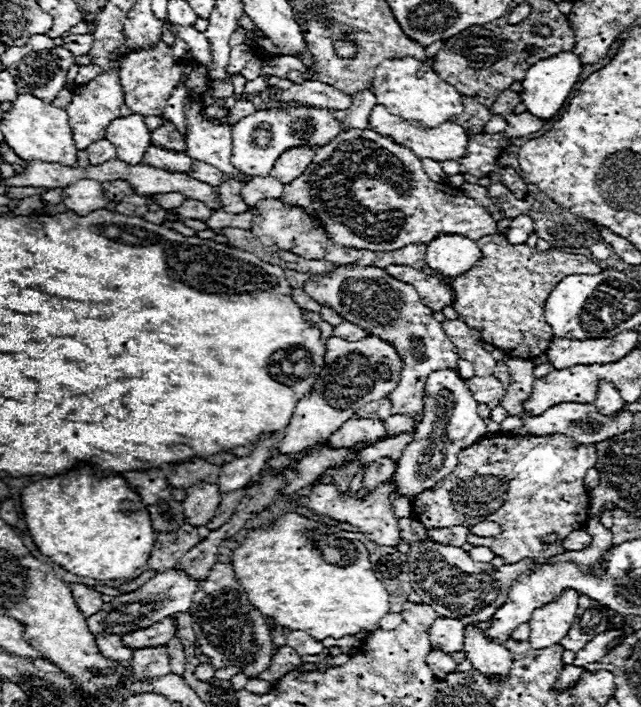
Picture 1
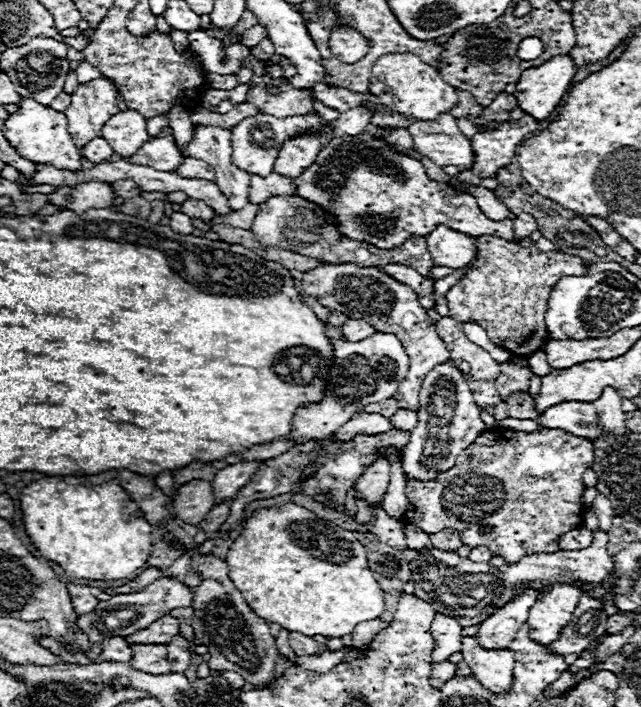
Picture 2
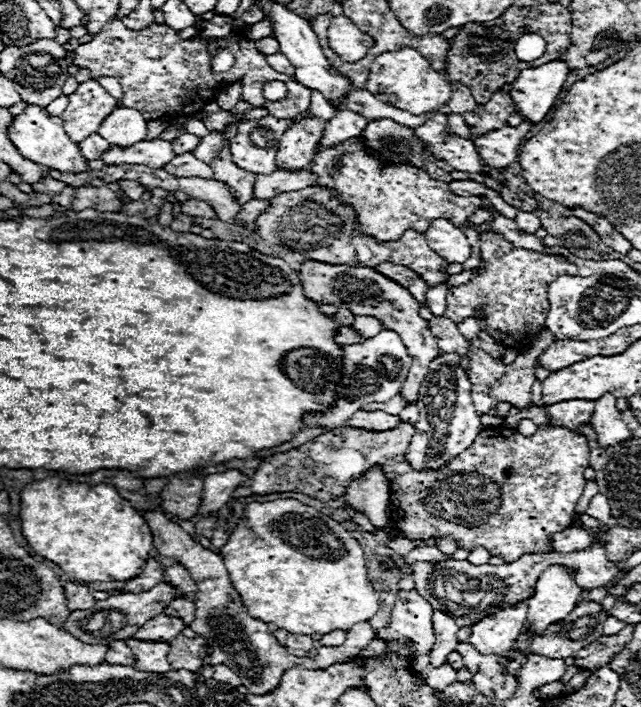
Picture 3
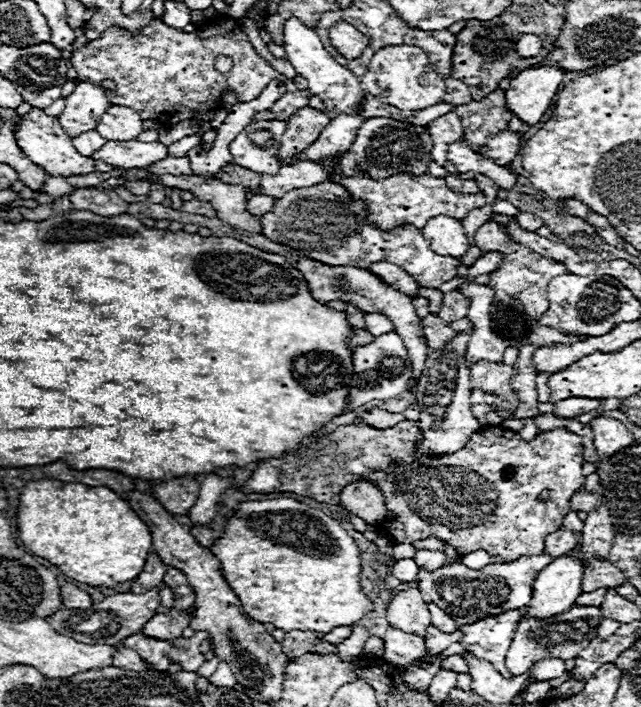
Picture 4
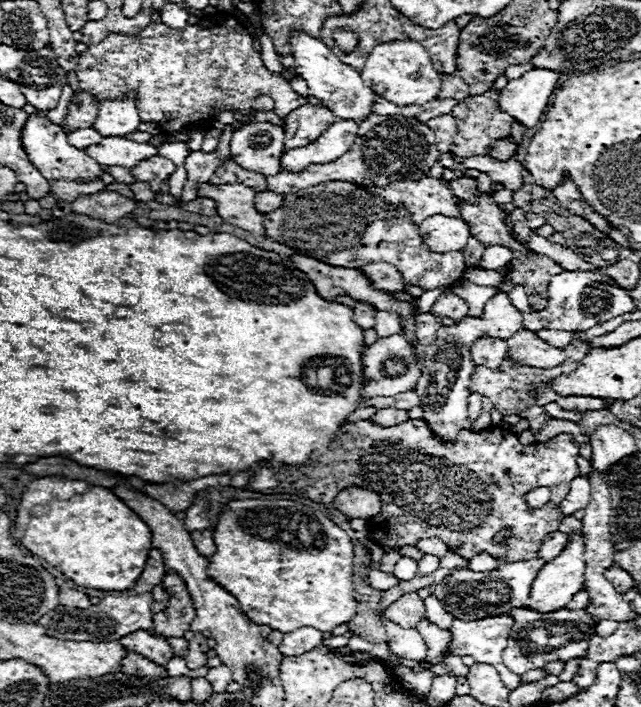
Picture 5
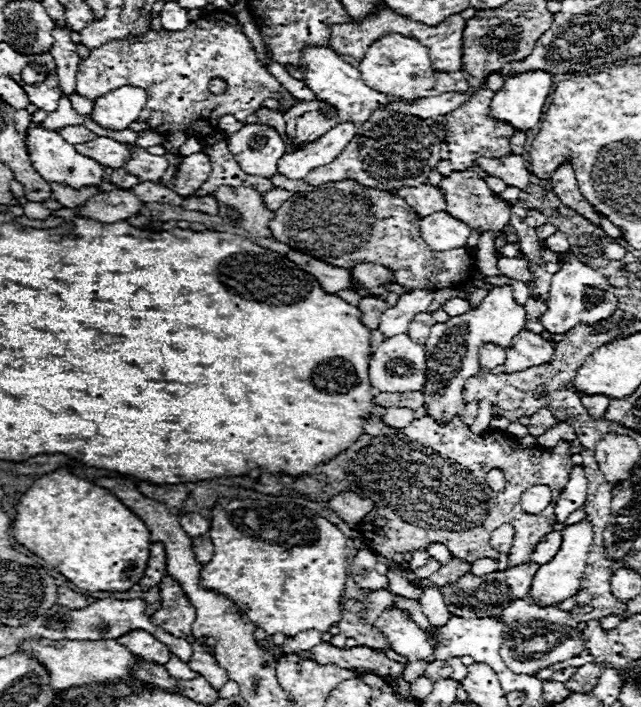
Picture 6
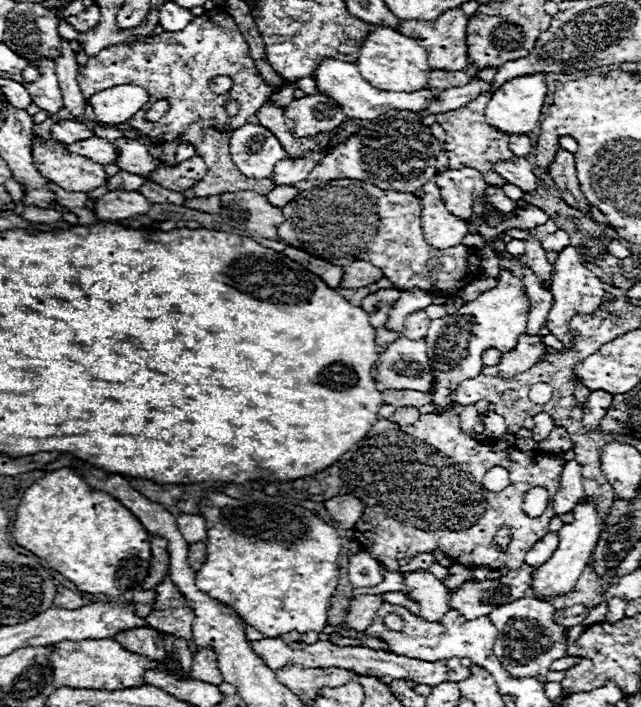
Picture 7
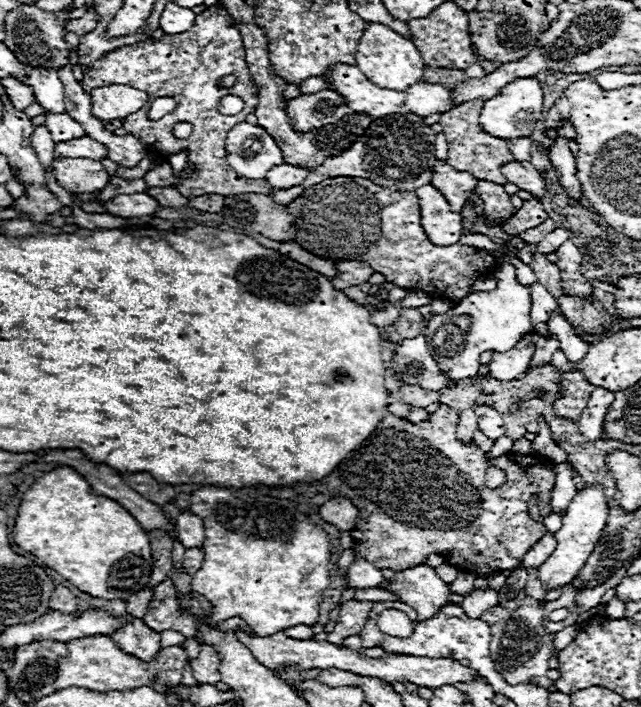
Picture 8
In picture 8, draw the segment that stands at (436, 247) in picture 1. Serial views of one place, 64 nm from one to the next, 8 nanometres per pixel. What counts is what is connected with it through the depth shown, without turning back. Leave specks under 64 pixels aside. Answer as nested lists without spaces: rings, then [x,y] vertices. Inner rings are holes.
[[[432,184],[418,188],[416,194],[422,208],[422,228],[426,230],[430,242],[436,246],[456,244],[464,236],[462,216],[450,212],[446,198]]]

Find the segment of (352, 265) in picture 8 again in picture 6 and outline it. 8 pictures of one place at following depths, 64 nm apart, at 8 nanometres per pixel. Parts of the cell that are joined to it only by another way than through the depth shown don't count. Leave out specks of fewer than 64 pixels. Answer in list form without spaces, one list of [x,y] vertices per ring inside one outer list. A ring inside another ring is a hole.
[[[358,264],[352,268],[354,282],[362,288],[374,288],[374,286],[384,286],[394,282],[394,274],[386,266],[376,266],[376,264]]]

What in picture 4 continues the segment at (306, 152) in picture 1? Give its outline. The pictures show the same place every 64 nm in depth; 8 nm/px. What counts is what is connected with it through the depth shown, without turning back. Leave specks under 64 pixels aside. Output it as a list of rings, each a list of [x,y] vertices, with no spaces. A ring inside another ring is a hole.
[[[310,106],[298,110],[288,118],[288,128],[282,136],[278,160],[280,164],[294,164],[294,156],[306,150],[314,140],[318,140],[320,132],[328,126],[330,118]]]

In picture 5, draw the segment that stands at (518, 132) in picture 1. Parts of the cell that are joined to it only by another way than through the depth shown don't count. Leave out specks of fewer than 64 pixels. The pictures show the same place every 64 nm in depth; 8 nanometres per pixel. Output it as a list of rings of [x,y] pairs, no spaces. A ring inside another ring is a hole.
[[[500,138],[498,142],[494,142],[494,146],[490,146],[490,156],[500,160],[500,162],[506,162],[510,156],[514,156],[518,150],[518,144],[510,138]]]

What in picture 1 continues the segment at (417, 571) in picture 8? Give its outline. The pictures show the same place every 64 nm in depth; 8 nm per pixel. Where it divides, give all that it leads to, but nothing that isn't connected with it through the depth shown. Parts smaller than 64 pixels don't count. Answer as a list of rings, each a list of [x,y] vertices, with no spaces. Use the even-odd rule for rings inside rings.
[[[436,618],[430,628],[430,642],[442,652],[458,652],[464,644],[464,624],[454,618]]]

